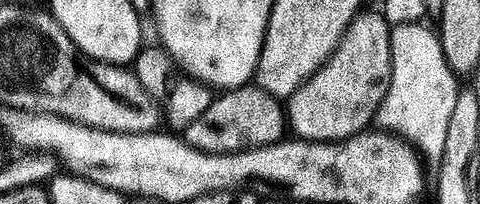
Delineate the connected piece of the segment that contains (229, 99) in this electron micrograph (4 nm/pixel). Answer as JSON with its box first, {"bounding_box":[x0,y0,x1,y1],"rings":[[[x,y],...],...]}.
{"bounding_box":[185,86,289,154],"rings":[[[240,86],[216,95],[215,101],[189,126],[185,139],[189,146],[209,154],[233,154],[247,148],[277,144],[288,135],[289,125],[284,105],[258,86]]]}

